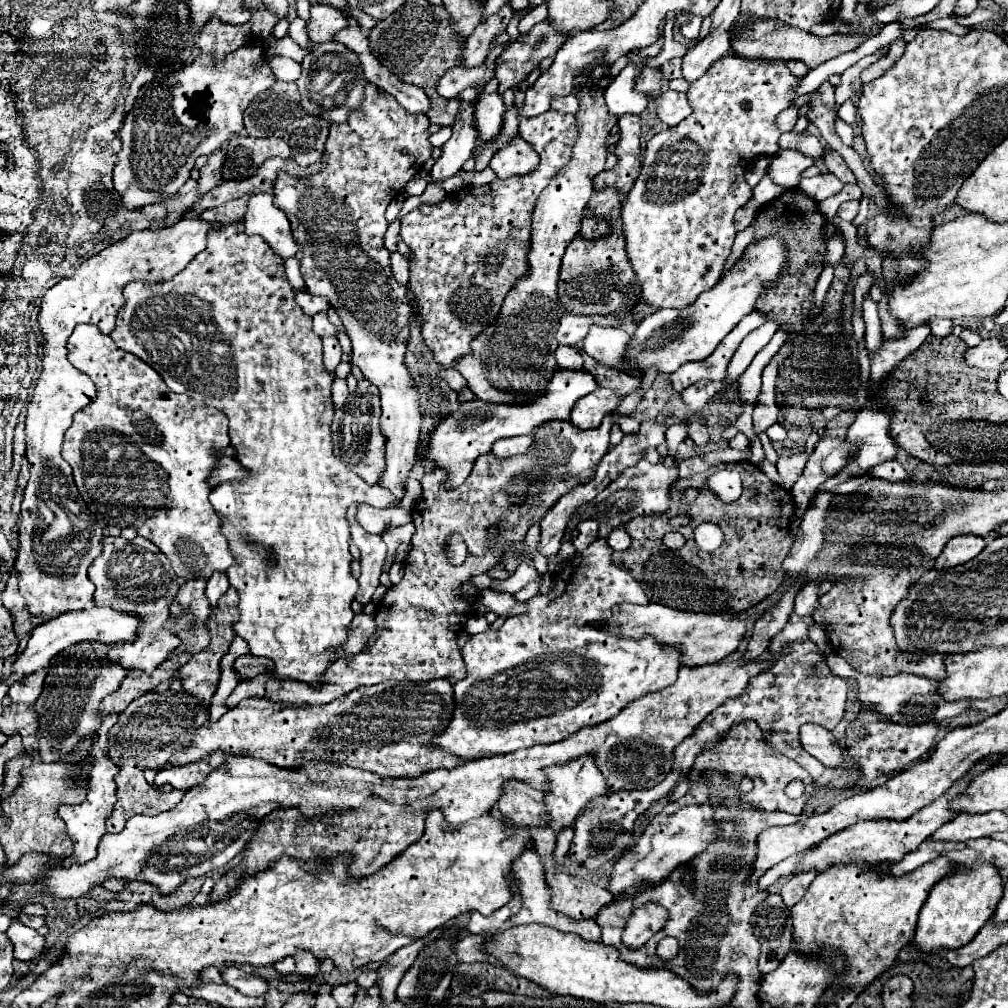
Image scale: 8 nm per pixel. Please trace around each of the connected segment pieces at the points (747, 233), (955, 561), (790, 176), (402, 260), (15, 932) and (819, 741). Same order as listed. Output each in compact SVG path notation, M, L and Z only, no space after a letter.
M751 225L743 231L737 233L732 247L731 255L729 255L727 261L725 262L723 273L727 271L727 269L731 269L731 267L735 265L737 259L739 259L739 257L741 257L741 255L743 254L745 247L752 242L753 233L754 228Z
M975 535L955 537L945 545L941 555L935 559L935 567L947 569L947 567L963 565L963 563L971 561L973 557L977 557L985 549L985 545L987 545L987 539L983 539L983 537L975 537Z
M781 149L775 153L771 161L771 179L779 185L787 187L797 187L799 185L799 175L813 165L813 159L807 155L793 151L793 149Z
M399 252L390 254L391 268L393 277L400 285L408 285L409 282L409 264L406 258Z
M13 919L11 927L7 929L7 937L11 937L15 945L15 959L37 961L45 955L45 937L39 935L35 929L25 927L17 919Z
M805 723L805 725L801 725L799 739L801 739L803 749L809 755L817 757L823 765L827 765L827 767L839 767L843 763L839 743L831 735L831 731L825 729L823 725L817 725L817 723Z

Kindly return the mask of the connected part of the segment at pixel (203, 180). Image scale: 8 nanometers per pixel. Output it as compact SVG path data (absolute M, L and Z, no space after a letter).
M215 151L209 155L205 167L199 171L199 179L197 179L197 191L199 197L203 197L205 193L209 193L213 187L217 187L221 183L221 165L223 165L223 151Z

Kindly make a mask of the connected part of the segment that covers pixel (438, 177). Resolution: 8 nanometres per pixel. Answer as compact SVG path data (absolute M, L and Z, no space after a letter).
M469 107L463 115L461 121L453 125L453 135L451 139L443 145L441 157L435 161L431 169L431 179L433 183L441 183L447 177L453 177L461 171L463 163L473 155L475 149L475 125L471 125L471 109Z

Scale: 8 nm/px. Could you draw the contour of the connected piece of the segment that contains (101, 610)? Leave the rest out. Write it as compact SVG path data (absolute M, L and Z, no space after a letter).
M91 607L91 609L83 609L83 611L63 613L55 619L49 619L49 621L37 625L31 631L29 645L13 663L13 681L19 681L39 669L49 667L51 657L55 657L59 651L63 651L75 643L81 643L81 641L97 641L97 643L127 641L127 639L135 637L135 629L139 629L139 617L131 617L129 613L107 609L107 607Z

